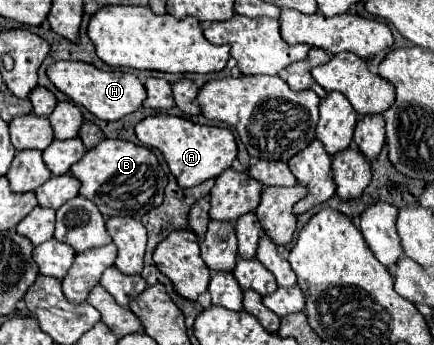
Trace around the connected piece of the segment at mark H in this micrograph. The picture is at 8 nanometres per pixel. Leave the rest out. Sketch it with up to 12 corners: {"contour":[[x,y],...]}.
{"contour":[[82,61],[46,69],[52,85],[102,121],[134,113],[146,89],[134,73]]}

